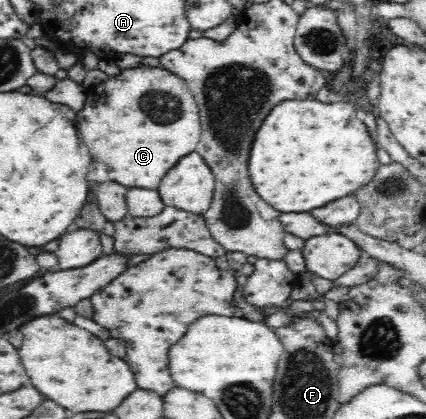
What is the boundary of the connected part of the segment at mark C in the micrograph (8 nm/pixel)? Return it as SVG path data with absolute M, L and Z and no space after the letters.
M163 68L126 69L116 77L109 77L97 86L84 89L84 93L86 102L83 110L78 112L78 127L85 136L89 152L109 166L109 180L115 180L128 189L158 190L159 182L179 160L179 156L196 150L200 136L198 106L187 83L180 76Z

